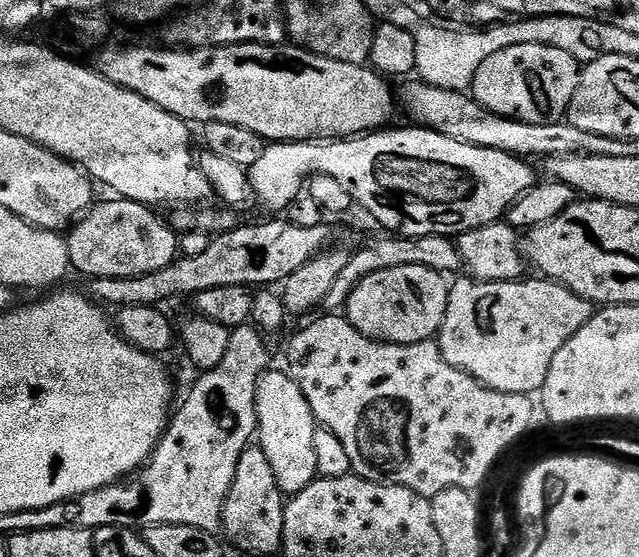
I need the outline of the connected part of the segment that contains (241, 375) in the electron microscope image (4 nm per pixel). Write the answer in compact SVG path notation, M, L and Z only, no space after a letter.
M241 325L231 328L231 332L230 345L226 345L226 357L222 357L222 361L218 361L214 369L199 376L200 380L193 385L192 392L184 399L184 404L181 407L179 404L178 410L171 416L160 444L152 450L151 457L140 470L132 472L118 483L111 483L90 493L82 493L77 499L70 499L66 503L55 503L42 509L23 512L20 517L21 530L45 531L59 527L80 527L83 531L95 533L103 527L143 529L154 525L194 525L194 529L219 532L226 497L230 493L230 485L234 485L234 473L238 473L240 455L258 435L258 381L270 367L268 347L263 339L265 336L255 326Z

